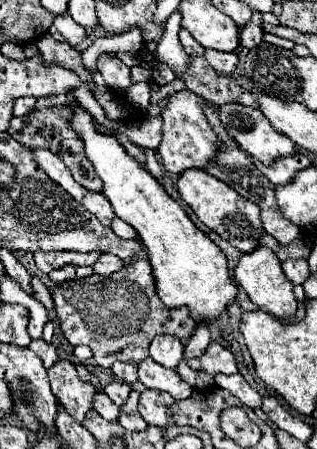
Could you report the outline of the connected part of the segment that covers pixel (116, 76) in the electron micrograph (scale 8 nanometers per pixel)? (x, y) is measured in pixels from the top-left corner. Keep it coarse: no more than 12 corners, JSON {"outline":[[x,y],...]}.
{"outline":[[100,55],[98,71],[110,89],[130,87],[130,69]]}

